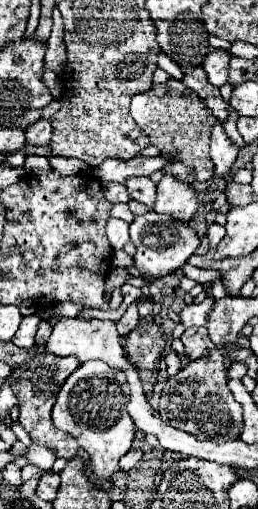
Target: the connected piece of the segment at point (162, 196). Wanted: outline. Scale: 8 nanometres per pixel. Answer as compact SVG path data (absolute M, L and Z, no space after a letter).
M164 175L162 181L158 183L154 211L186 223L194 217L196 209L198 209L198 199L196 199L194 187L180 183L172 175Z

